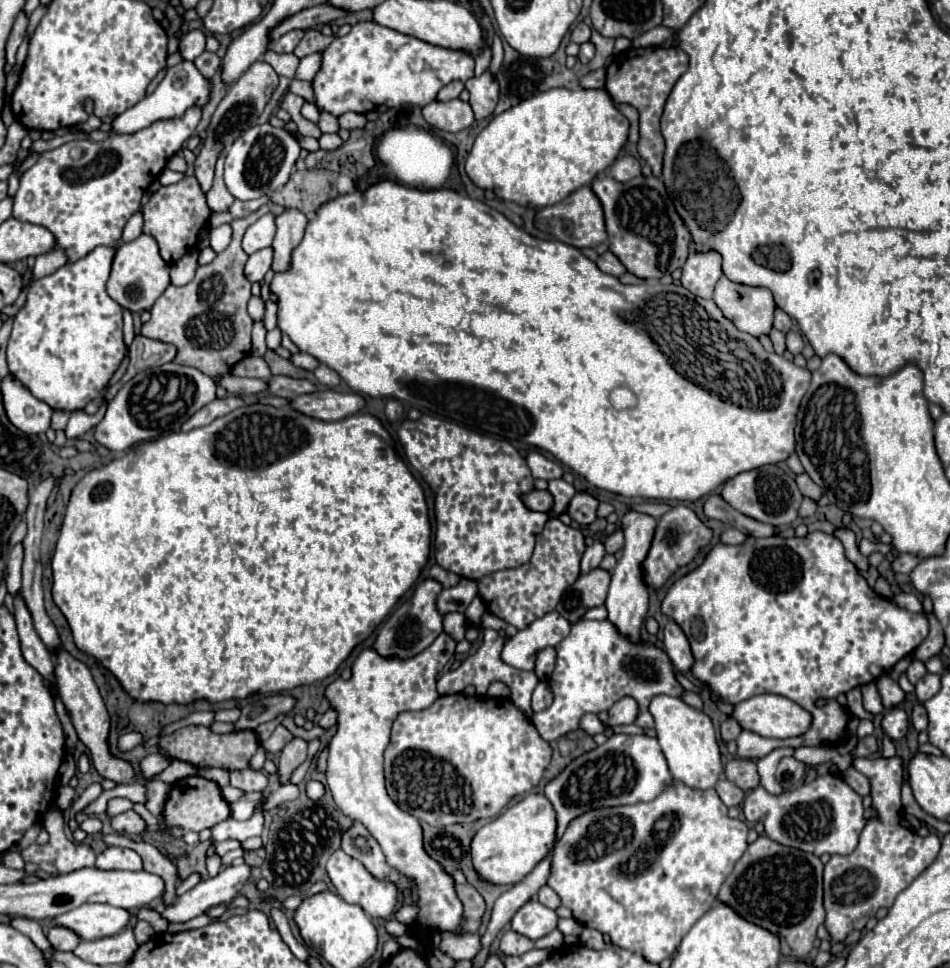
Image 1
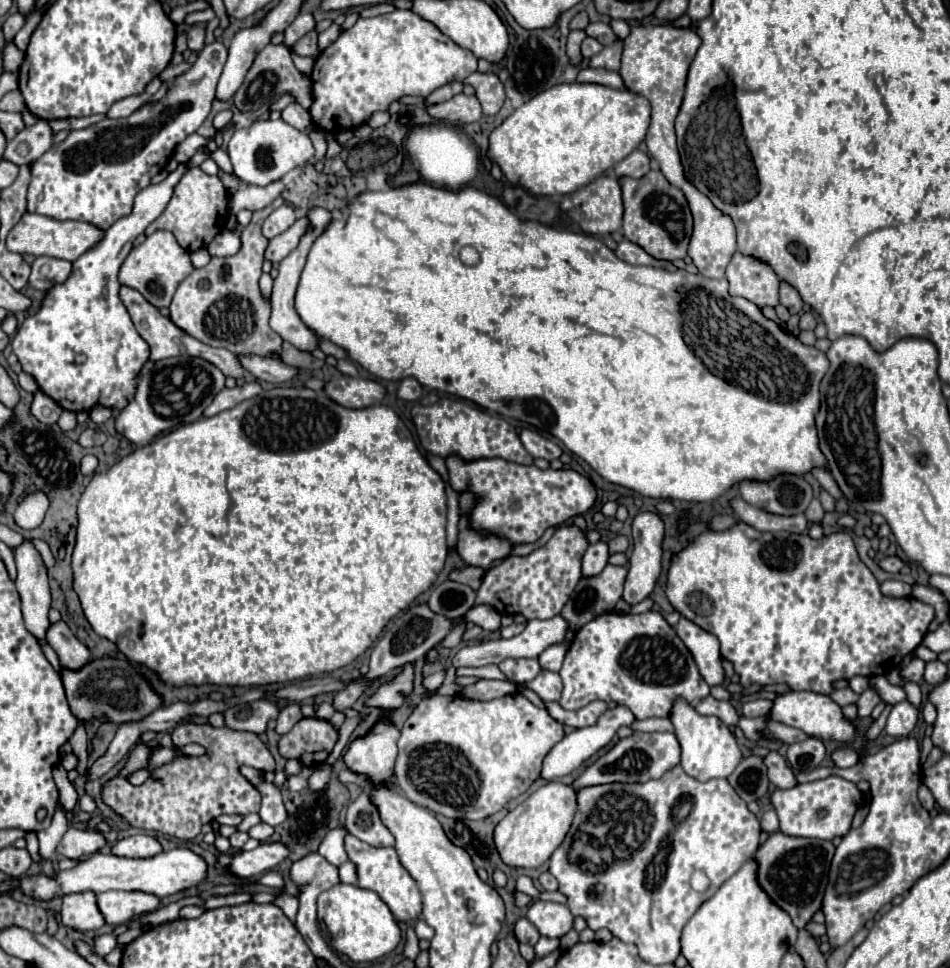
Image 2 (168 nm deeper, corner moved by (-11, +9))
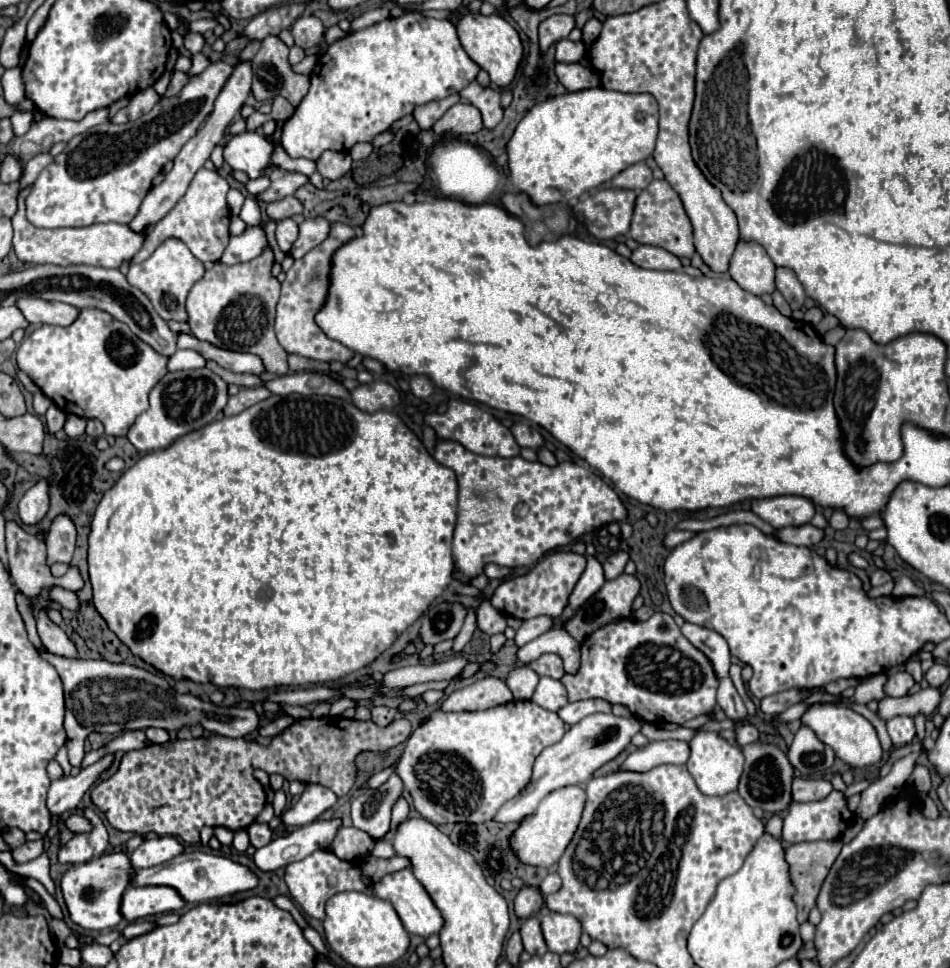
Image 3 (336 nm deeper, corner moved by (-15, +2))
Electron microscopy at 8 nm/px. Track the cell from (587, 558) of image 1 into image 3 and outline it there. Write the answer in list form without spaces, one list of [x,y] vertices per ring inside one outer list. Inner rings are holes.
[[[588,555],[588,565],[586,565],[580,581],[576,583],[576,587],[574,587],[574,591],[572,591],[572,595],[570,595],[570,603],[568,603],[570,607],[564,609],[562,621],[570,619],[570,617],[574,615],[574,611],[576,611],[588,597],[592,597],[592,593],[596,593],[596,591],[600,589],[600,585],[604,585],[604,581],[606,581],[606,577],[604,577],[602,563],[600,563],[596,557]]]

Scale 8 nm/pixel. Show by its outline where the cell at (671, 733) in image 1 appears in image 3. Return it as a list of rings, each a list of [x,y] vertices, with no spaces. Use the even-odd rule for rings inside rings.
[[[696,729],[688,745],[690,745],[690,759],[686,767],[704,795],[726,795],[730,791],[736,791],[744,767],[744,755],[740,747],[730,745],[716,731],[704,731],[704,729]]]

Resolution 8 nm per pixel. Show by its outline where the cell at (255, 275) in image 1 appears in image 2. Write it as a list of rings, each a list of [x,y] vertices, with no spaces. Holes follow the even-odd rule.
[[[300,216],[286,232],[282,232],[280,236],[276,236],[276,238],[270,240],[270,246],[266,250],[266,260],[274,262],[274,264],[278,264],[280,260],[284,260],[298,246],[300,238],[308,232],[308,228],[310,228],[308,218]]]

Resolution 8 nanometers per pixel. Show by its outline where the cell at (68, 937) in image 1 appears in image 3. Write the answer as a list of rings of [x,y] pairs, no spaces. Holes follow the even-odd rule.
[[[126,853],[102,855],[82,865],[74,865],[62,877],[62,893],[70,919],[84,931],[106,931],[122,923],[120,899],[132,877],[132,865]]]

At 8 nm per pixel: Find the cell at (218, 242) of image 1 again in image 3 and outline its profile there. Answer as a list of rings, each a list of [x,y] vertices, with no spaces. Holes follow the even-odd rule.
[[[250,195],[246,197],[244,207],[240,211],[240,217],[242,217],[242,221],[246,225],[258,225],[262,221],[262,211],[260,211],[260,205],[258,205],[258,201],[254,197],[250,197]]]

